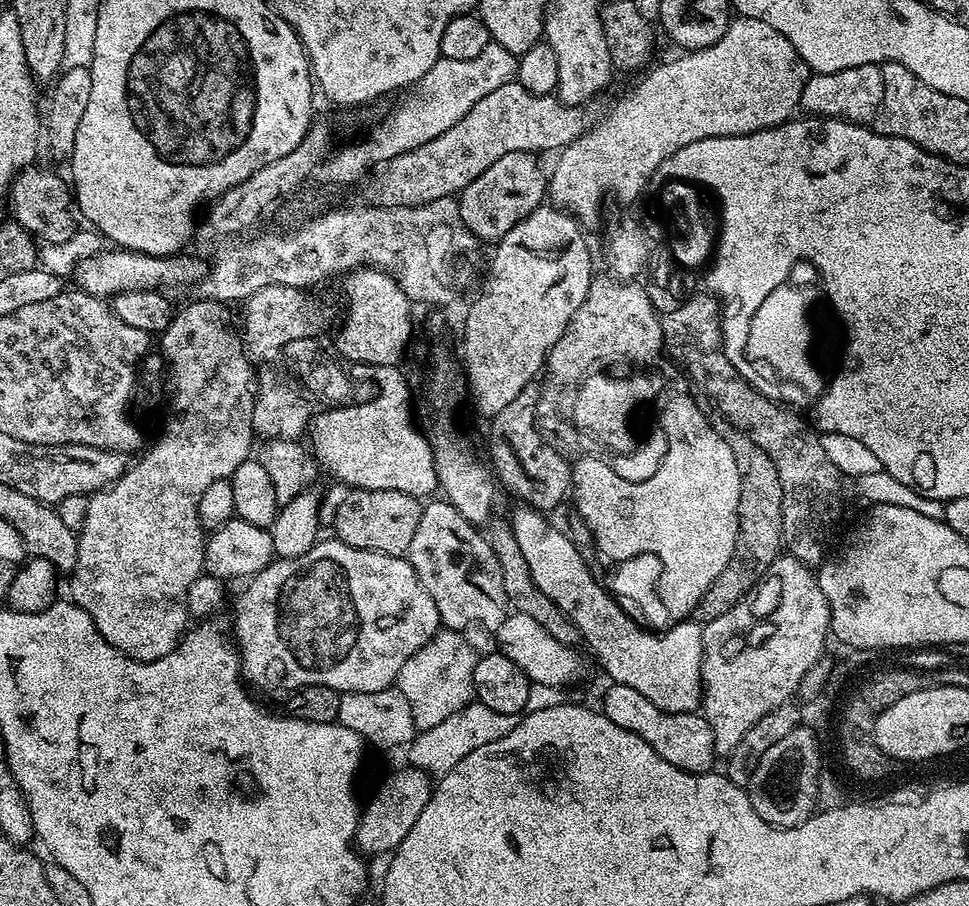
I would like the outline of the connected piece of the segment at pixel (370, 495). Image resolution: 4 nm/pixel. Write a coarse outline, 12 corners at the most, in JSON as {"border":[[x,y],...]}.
{"border":[[354,488],[336,508],[335,539],[404,556],[421,501]]}

